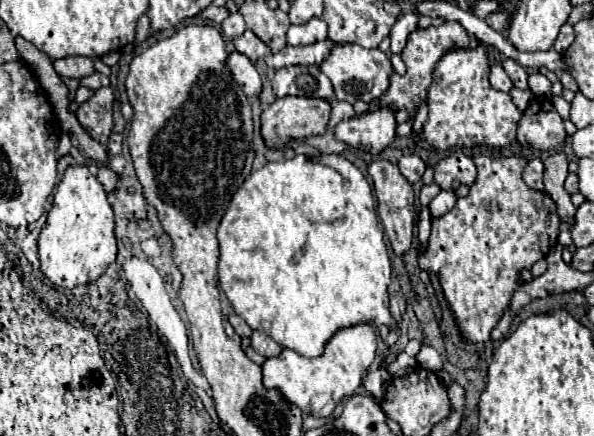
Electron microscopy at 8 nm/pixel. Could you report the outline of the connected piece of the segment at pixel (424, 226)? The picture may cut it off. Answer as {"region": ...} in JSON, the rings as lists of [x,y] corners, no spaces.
{"region":[[[421,208],[417,228],[419,228],[417,240],[421,242],[421,246],[423,246],[423,250],[425,250],[425,246],[427,246],[427,238],[429,238],[429,232],[431,232],[431,212],[429,212],[429,208]]]}

